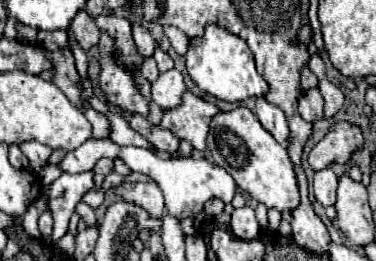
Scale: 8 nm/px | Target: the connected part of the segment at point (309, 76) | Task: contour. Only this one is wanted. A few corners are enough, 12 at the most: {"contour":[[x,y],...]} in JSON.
{"contour":[[305,65],[301,69],[301,91],[317,87],[315,73]]}

